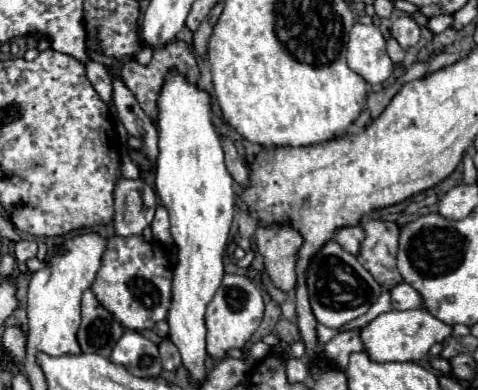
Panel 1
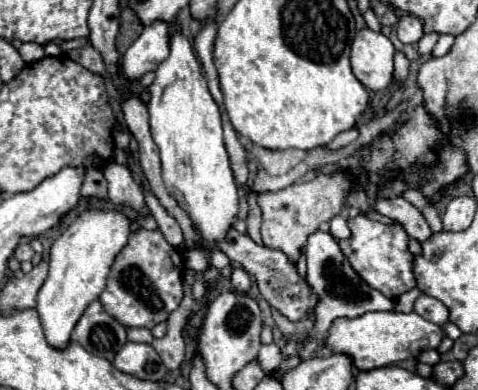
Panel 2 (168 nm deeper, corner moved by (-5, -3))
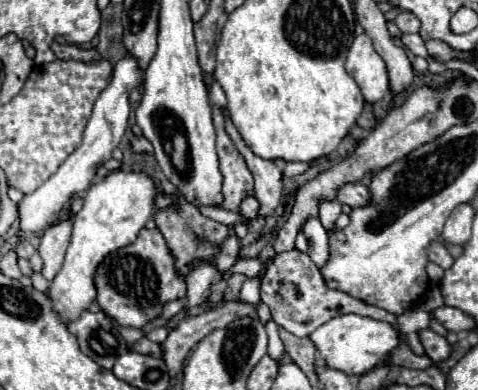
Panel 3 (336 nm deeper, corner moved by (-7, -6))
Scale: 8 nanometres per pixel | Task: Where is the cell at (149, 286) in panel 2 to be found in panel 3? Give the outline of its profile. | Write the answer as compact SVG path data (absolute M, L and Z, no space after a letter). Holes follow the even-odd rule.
M143 228L133 244L109 254L97 268L95 284L97 304L101 310L119 326L131 328L143 328L163 314L163 306L167 302L185 296L185 278L177 272L175 256L167 248L167 242L157 228Z

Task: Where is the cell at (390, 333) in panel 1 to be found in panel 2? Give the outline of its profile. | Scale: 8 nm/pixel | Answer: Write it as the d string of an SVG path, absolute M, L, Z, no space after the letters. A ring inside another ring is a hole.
M363 313L359 317L347 319L339 317L331 323L325 347L331 353L347 355L353 361L353 367L359 371L369 371L385 365L393 365L403 359L413 357L413 347L417 349L437 349L443 339L443 329L417 313Z

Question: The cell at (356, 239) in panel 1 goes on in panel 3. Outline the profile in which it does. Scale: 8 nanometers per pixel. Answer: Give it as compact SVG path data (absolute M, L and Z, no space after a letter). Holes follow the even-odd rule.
M321 202L319 204L319 222L323 224L325 230L333 230L335 222L341 214L341 204L339 202Z

